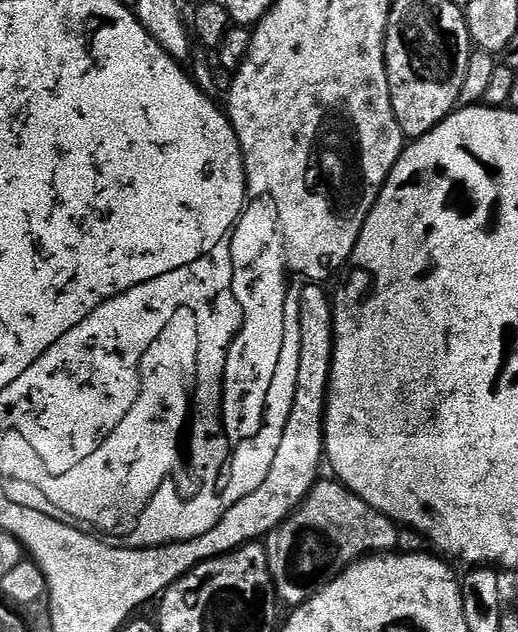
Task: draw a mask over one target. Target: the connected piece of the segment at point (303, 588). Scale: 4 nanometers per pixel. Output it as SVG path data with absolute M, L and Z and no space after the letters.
M328 479L314 484L304 502L264 541L273 586L282 605L296 606L307 602L356 560L398 547L399 528L390 516L372 508L336 479Z

